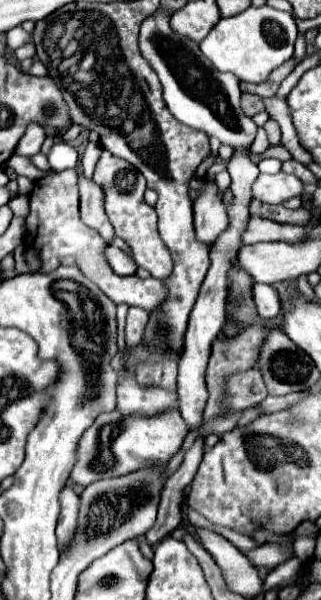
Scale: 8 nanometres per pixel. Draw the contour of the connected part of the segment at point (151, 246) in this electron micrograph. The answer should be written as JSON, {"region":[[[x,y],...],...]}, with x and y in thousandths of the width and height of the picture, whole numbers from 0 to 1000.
{"region":[[[315,252],[315,262],[296,275],[290,302],[327,322],[327,355],[358,382],[358,392],[377,395],[402,415],[414,418],[414,432],[433,445],[458,448],[483,465],[520,465],[539,452],[539,432],[520,408],[502,402],[489,385],[489,358],[483,348],[445,335],[452,295],[396,268],[346,258],[340,252]]]}

